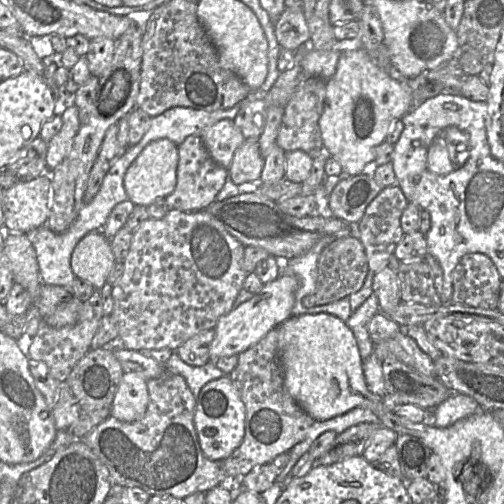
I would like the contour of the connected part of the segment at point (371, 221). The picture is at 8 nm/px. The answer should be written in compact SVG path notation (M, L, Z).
M398 185L382 189L367 206L361 220L355 225L356 237L361 241L368 261L368 269L373 273L380 271L394 253L403 238L400 218L408 201Z

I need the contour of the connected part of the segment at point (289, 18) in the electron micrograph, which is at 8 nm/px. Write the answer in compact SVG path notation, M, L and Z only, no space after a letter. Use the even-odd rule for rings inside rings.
M285 8L274 22L274 32L280 47L293 51L310 40L303 8Z

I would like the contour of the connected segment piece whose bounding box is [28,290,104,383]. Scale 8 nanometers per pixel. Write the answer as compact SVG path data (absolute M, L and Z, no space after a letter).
M95 290L92 296L80 306L79 318L75 324L62 328L44 323L40 326L29 347L29 359L44 362L50 374L59 382L65 383L76 363L92 348L92 340L103 316L103 300L100 293Z

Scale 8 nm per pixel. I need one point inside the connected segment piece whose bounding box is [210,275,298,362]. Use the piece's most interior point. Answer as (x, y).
(243, 327)

